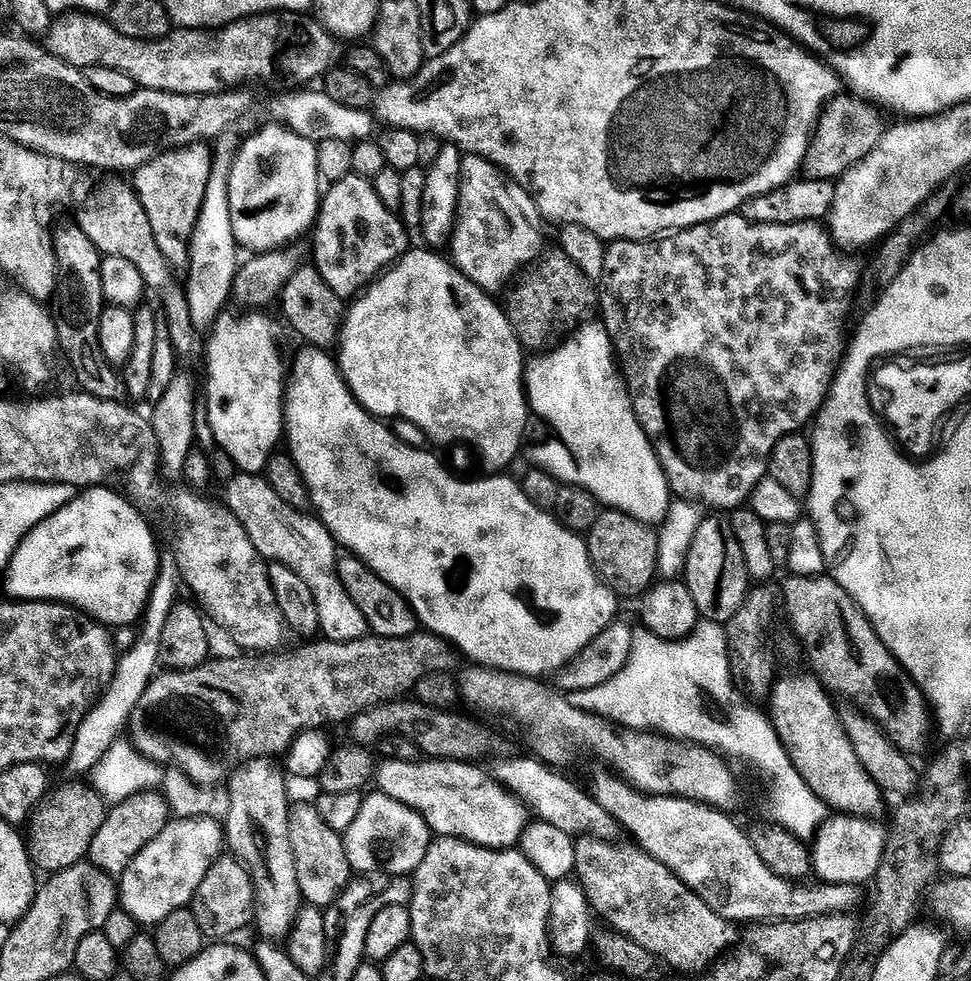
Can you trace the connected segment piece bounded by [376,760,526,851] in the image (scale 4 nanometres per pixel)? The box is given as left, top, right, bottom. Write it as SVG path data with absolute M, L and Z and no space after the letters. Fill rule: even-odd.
M386 760L381 768L379 765L377 769L376 783L378 782L381 788L379 791L392 802L403 804L415 811L422 808L426 812L425 816L428 816L426 820L430 820L427 826L432 834L440 830L441 836L446 832L446 839L451 839L454 834L462 834L463 843L490 851L509 851L519 845L520 836L526 826L512 806L513 801L506 800L507 795L499 781L482 772L479 776L481 789L478 790L474 784L472 794L470 792L426 792L428 788L436 790L436 778L430 778L434 786L426 784L428 774L430 770L414 772L406 768L395 768L392 760ZM460 798L462 798L462 804L454 804L454 802L460 802Z

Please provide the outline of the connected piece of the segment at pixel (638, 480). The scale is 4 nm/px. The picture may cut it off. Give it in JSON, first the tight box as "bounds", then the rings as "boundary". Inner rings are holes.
{"bounds":[526,322,670,526],"boundary":[[[600,322],[590,325],[589,328],[582,328],[564,342],[569,344],[561,343],[553,356],[541,355],[533,359],[536,360],[533,364],[531,361],[527,365],[526,399],[531,415],[535,419],[537,416],[538,419],[545,420],[568,451],[555,452],[552,448],[532,448],[528,452],[529,465],[551,472],[561,485],[589,492],[594,499],[604,503],[605,509],[625,512],[641,524],[659,526],[666,518],[670,503],[668,479],[656,451],[652,449],[648,435],[642,430],[634,414],[632,399],[628,397],[628,386],[624,383],[616,354],[612,351],[612,339],[608,337],[608,331]]]}

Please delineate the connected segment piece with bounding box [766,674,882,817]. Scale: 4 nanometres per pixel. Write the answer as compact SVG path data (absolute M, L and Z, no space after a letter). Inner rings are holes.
M811 674L781 675L766 701L772 729L778 734L798 774L802 774L806 786L810 786L823 804L840 814L867 817L871 808L879 806L882 792L854 756L839 727L837 711L832 710L824 694L824 687Z

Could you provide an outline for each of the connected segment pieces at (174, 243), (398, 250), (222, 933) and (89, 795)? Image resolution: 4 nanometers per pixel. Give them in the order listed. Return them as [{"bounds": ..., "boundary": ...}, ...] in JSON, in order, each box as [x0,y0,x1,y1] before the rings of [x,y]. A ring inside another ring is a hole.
[{"bounds":[134,143,214,269],"boundary":[[[207,143],[191,144],[185,148],[173,148],[161,152],[149,164],[136,169],[134,191],[150,218],[154,230],[154,242],[173,269],[187,269],[190,264],[192,235],[206,198],[206,190],[214,167],[212,152]]]},{"bounds":[310,174,406,302],"boundary":[[[351,174],[342,178],[323,193],[320,211],[316,213],[314,225],[316,237],[310,240],[310,252],[314,257],[314,265],[323,281],[345,302],[361,295],[373,280],[391,268],[406,251],[406,245],[400,241],[400,235],[405,235],[406,232],[404,224],[393,209],[391,212],[384,205],[383,198],[376,193],[376,188],[372,184],[375,183],[366,176]]]},{"bounds":[190,854,256,942],"boundary":[[[231,854],[221,855],[219,860],[206,870],[202,886],[198,886],[190,909],[197,919],[201,933],[208,942],[228,942],[244,927],[253,923],[256,915],[254,882],[250,872]]]},{"bounds":[30,784,109,874],"boundary":[[[76,784],[73,788],[66,789],[64,794],[53,802],[52,808],[46,812],[41,811],[31,825],[33,828],[30,852],[34,857],[35,867],[39,871],[41,868],[44,874],[55,874],[77,867],[87,857],[84,848],[90,850],[91,844],[98,838],[98,830],[107,820],[109,801],[105,800],[95,787],[88,784],[87,786]]]}]

